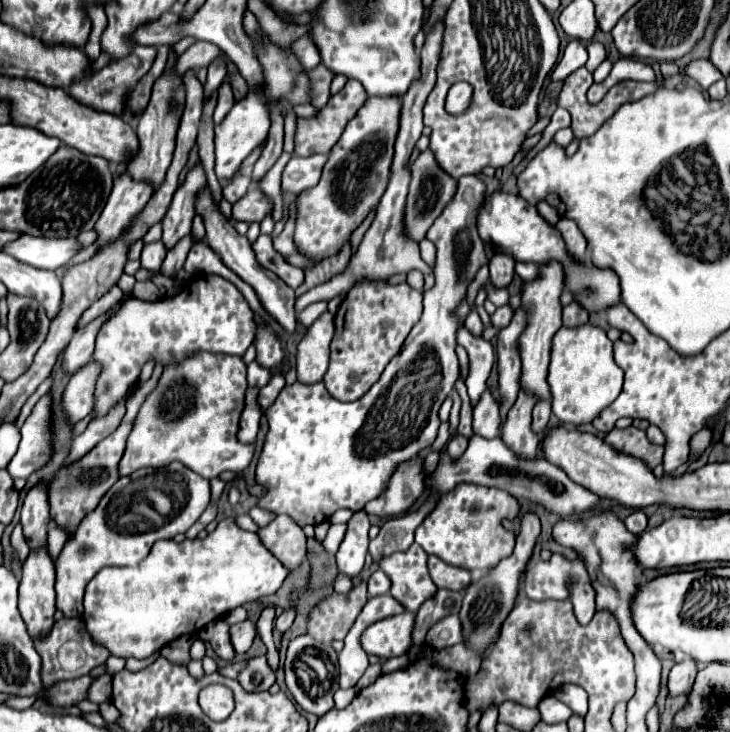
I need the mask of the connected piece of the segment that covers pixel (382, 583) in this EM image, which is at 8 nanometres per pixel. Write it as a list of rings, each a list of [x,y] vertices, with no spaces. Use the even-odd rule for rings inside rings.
[[[374,571],[370,581],[368,581],[368,595],[376,597],[376,595],[384,595],[390,591],[390,577],[384,571]]]

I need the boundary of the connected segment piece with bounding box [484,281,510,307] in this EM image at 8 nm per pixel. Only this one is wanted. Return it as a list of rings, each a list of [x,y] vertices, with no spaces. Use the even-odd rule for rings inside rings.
[[[490,281],[484,285],[484,289],[486,289],[486,295],[488,295],[488,299],[496,305],[496,307],[502,307],[502,305],[506,305],[508,303],[508,289],[504,287],[504,289],[498,289],[498,287],[494,287]]]

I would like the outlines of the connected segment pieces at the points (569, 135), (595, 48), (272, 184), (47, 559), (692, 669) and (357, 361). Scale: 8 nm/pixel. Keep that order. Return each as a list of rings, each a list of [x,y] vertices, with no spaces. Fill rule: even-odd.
[[[566,127],[566,129],[556,131],[556,135],[552,137],[552,143],[560,145],[560,147],[568,147],[568,145],[572,143],[572,139],[574,139],[574,133],[572,133],[572,129],[570,129],[570,127]]]
[[[590,41],[590,43],[588,43],[588,55],[590,55],[590,59],[588,59],[588,63],[586,63],[586,69],[588,69],[588,71],[594,71],[594,69],[606,59],[606,49],[604,49],[602,43]]]
[[[284,153],[280,159],[278,159],[278,165],[272,167],[272,171],[268,171],[268,175],[260,181],[260,189],[270,197],[274,203],[274,210],[272,217],[275,222],[278,222],[283,215],[283,196],[281,190],[281,176],[284,165],[288,163],[290,159],[290,153]]]
[[[42,545],[38,549],[32,549],[30,555],[26,557],[22,565],[22,579],[20,579],[20,613],[22,619],[28,627],[28,633],[32,637],[46,635],[50,627],[54,625],[54,603],[56,603],[56,593],[54,593],[54,559],[50,557],[48,545]]]
[[[684,659],[684,661],[676,663],[668,675],[668,695],[678,697],[678,695],[684,695],[686,691],[690,691],[696,673],[698,673],[698,669],[692,659]]]
[[[384,281],[376,283],[358,283],[350,295],[346,295],[344,303],[336,313],[336,335],[332,339],[332,353],[330,353],[330,367],[324,375],[324,385],[328,393],[340,401],[356,401],[360,399],[380,377],[384,367],[390,359],[400,351],[404,339],[408,337],[410,329],[422,317],[422,291],[414,291],[408,285],[390,287]]]

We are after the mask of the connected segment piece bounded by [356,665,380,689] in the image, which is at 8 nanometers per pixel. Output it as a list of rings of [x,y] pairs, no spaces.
[[[370,665],[366,671],[364,671],[364,675],[360,677],[360,681],[358,681],[358,689],[364,689],[364,687],[368,687],[370,683],[374,683],[376,679],[380,677],[380,665]]]

